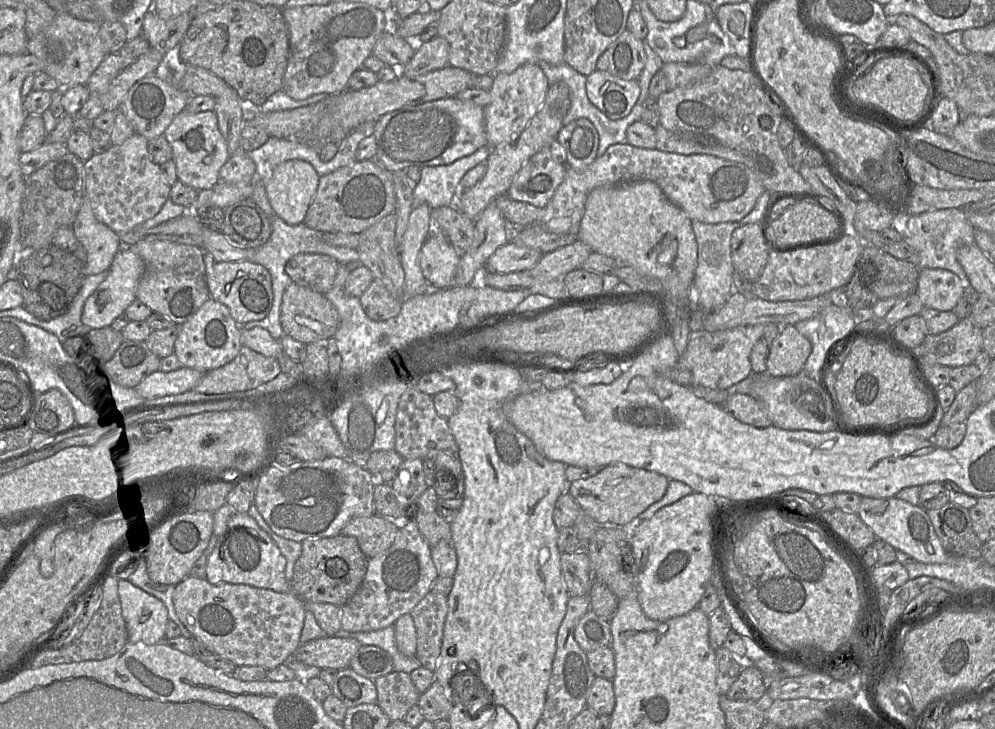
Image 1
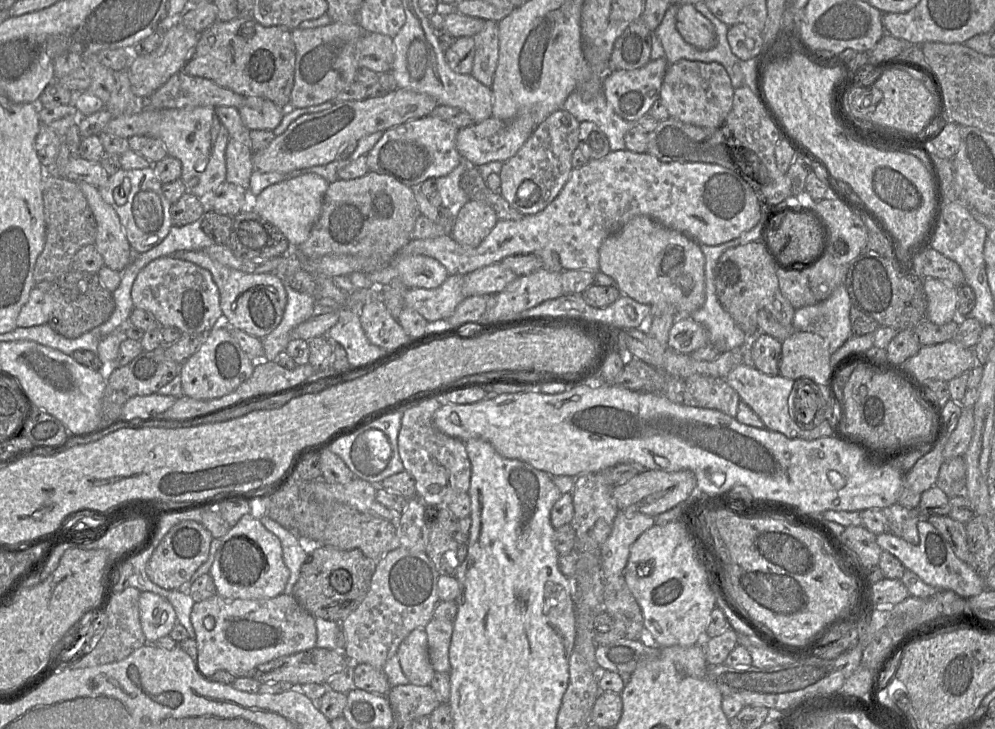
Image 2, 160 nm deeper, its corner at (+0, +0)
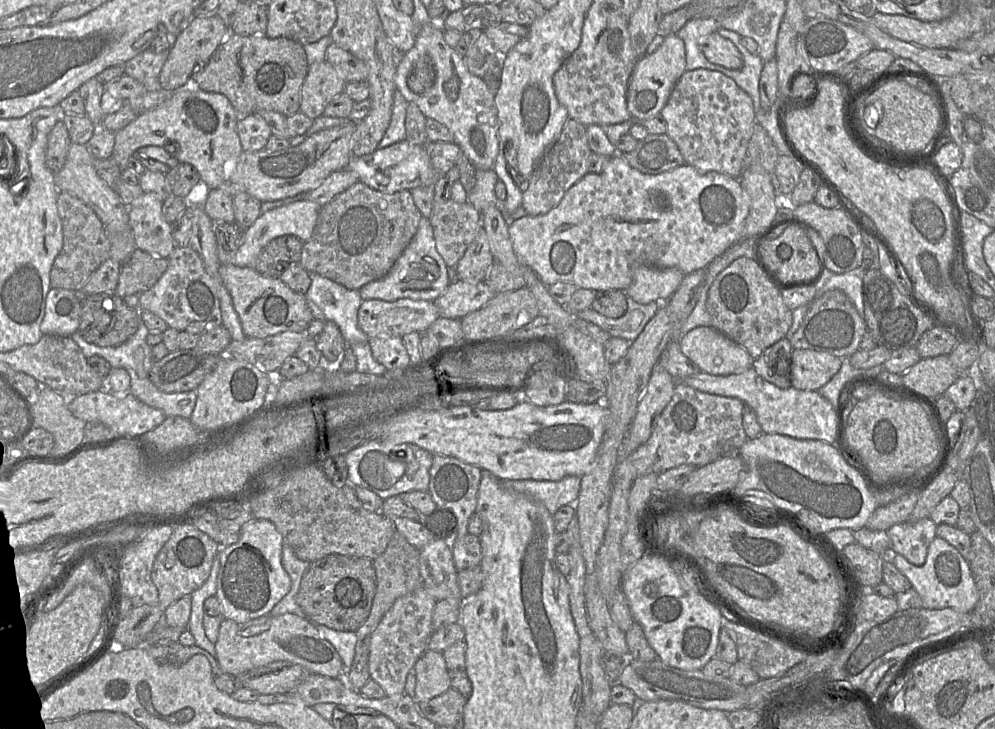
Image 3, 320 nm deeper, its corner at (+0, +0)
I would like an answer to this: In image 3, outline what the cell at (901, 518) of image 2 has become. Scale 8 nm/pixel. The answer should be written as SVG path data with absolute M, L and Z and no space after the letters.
M930 518L893 525L886 531L892 553L900 554L911 564L921 566L926 560L929 544L937 536L936 528L937 524Z

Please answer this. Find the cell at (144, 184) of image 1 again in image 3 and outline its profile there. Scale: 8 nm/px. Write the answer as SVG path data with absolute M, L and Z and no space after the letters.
M144 192L127 206L129 227L138 249L151 256L169 258L176 247L162 206L158 196Z

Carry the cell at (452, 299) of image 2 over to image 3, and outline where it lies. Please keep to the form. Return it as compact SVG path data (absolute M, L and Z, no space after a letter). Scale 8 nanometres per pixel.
M407 298L392 302L362 300L358 311L359 327L368 338L424 333L438 318L434 301Z

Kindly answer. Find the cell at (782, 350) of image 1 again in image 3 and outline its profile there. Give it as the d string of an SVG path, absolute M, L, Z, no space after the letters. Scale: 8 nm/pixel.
M793 349L790 383L797 390L817 391L840 370L842 358L822 351Z

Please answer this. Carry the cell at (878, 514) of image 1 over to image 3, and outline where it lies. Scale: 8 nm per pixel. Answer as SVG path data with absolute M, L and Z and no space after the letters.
M936 536L932 540L927 549L926 560L921 566L911 564L906 558L897 553L892 553L891 556L884 558L890 558L892 564L909 580L911 587L920 595L923 608L931 610L953 608L960 613L973 611L978 601L978 590L969 562L944 539Z

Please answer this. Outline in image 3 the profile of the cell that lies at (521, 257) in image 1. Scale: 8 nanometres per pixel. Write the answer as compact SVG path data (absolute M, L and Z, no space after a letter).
M457 279L449 284L446 291L434 303L441 318L462 319L482 308L495 295L486 281L472 284Z

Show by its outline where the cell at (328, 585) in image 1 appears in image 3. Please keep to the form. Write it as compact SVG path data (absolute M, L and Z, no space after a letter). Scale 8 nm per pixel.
M330 554L310 563L296 601L307 618L337 631L356 632L368 619L376 593L376 574L368 558Z

